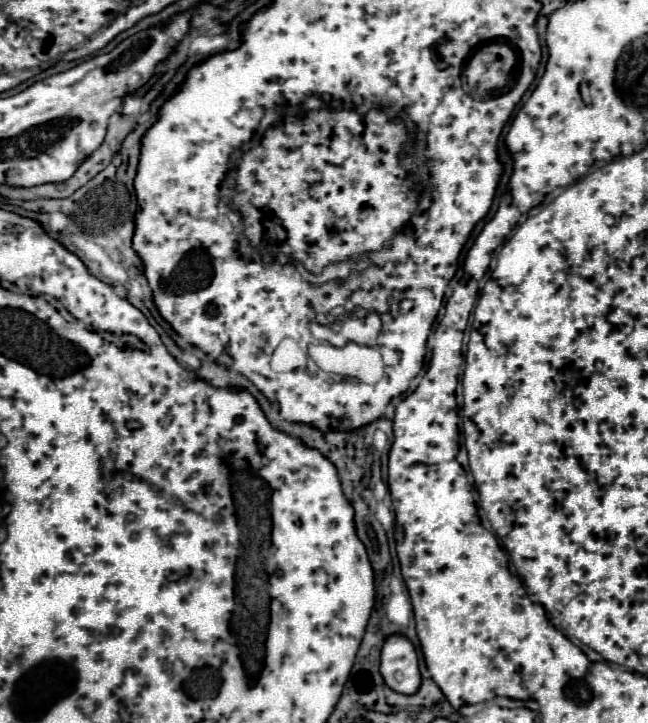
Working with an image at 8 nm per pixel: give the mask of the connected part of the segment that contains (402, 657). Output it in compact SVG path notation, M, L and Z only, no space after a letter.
M395 633L385 639L381 651L381 675L397 693L411 695L419 689L421 675L417 667L417 653L407 637Z

